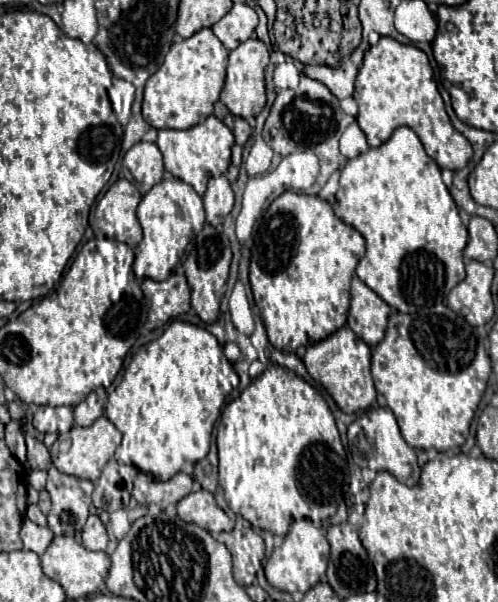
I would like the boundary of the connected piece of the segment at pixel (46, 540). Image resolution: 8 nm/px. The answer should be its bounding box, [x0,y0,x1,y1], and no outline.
[21,518,53,554]

